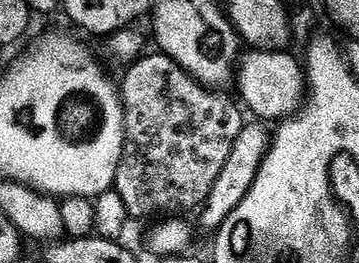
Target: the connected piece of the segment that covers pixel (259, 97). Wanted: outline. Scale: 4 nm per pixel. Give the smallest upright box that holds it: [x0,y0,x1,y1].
[239,49,306,123]

